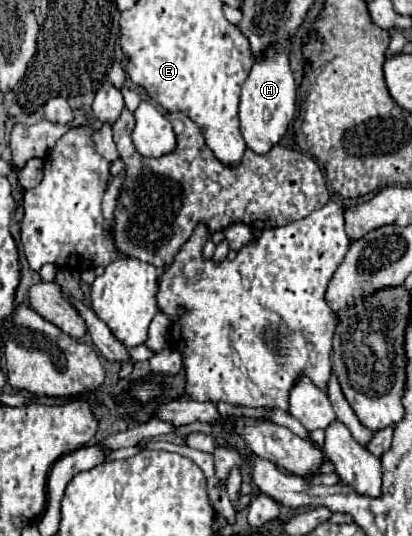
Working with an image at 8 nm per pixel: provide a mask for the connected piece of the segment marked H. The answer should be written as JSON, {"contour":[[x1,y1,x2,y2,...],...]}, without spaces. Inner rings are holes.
{"contour":[[284,46,270,48,264,52,264,60,254,62,248,80,244,82,240,96,240,132,244,136,246,146,256,154,268,154,272,146,280,142,286,134,296,112,296,84,290,70,288,56]]}

